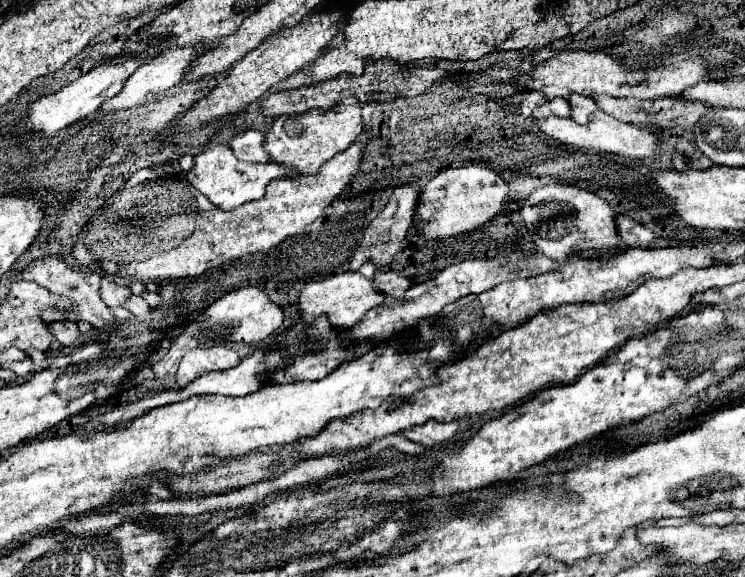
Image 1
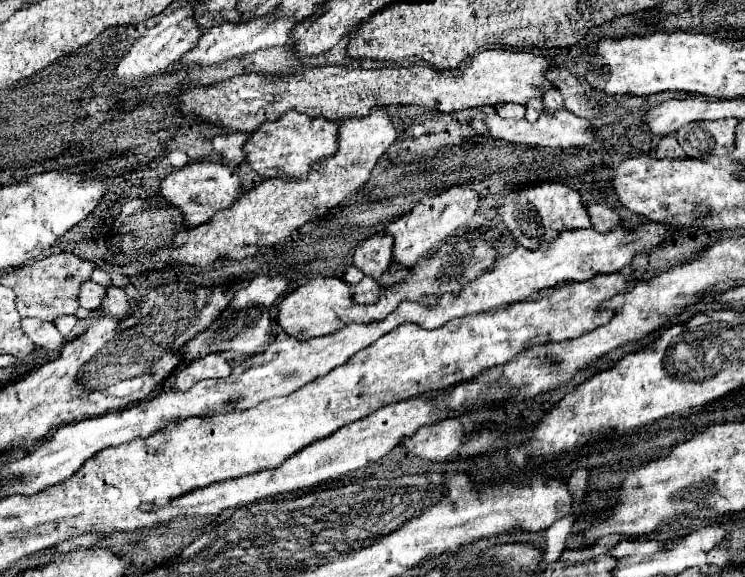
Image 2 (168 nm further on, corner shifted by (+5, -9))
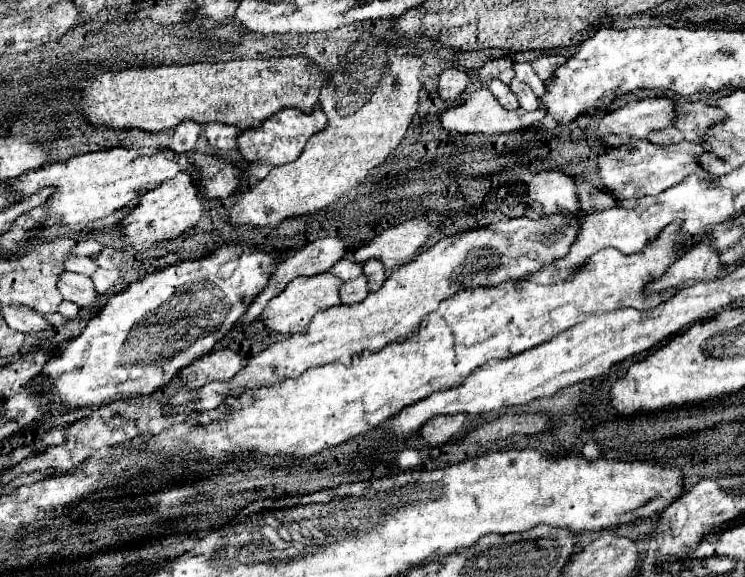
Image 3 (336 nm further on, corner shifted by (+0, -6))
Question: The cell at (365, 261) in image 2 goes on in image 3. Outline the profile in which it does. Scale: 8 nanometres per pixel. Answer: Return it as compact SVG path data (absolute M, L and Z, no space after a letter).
M371 258L363 264L363 274L367 276L369 280L369 290L375 292L381 288L381 284L385 282L385 266L381 264L381 260L377 258Z

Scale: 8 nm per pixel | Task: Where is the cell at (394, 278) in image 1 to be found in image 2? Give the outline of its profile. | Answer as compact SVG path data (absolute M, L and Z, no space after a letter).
M364 277L360 283L356 283L356 285L350 287L350 293L352 293L354 303L374 303L378 299L380 285L374 279Z

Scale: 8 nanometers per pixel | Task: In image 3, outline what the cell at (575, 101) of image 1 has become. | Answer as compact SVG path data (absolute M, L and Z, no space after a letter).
M523 62L523 64L515 64L515 74L519 80L523 80L539 98L545 96L545 82L539 80L539 76L533 72L531 64L529 62Z

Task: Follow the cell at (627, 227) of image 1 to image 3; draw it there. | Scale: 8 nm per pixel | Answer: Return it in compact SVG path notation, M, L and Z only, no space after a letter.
M579 184L577 186L577 194L579 194L579 202L581 202L581 210L585 214L593 214L597 210L609 210L609 208L617 208L617 200L603 190L603 186L593 186L593 184Z

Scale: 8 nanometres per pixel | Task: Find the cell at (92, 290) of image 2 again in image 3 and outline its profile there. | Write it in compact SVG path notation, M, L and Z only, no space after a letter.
M65 272L59 278L59 292L63 294L65 300L75 302L79 308L89 306L95 302L97 292L93 288L93 280L85 274L75 274L75 272Z

